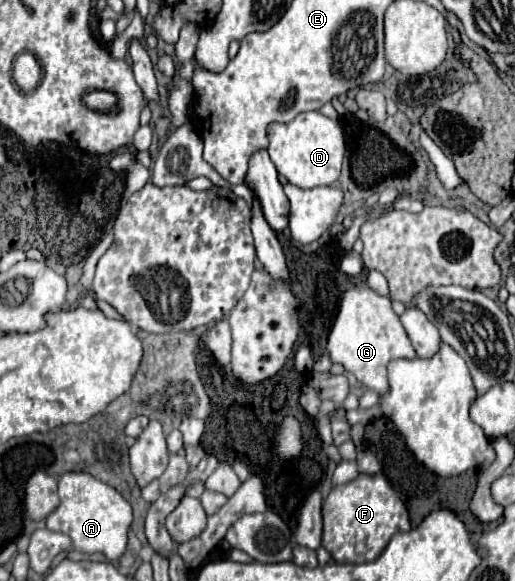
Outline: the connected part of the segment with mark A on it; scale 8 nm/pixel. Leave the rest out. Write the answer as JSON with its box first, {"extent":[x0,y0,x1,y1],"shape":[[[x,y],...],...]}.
{"extent":[47,472,133,562],"shape":[[[71,472],[59,478],[59,508],[47,518],[47,528],[63,532],[73,540],[73,548],[83,554],[103,554],[109,562],[119,560],[127,548],[127,534],[133,522],[131,504],[109,484],[85,472]]]}

